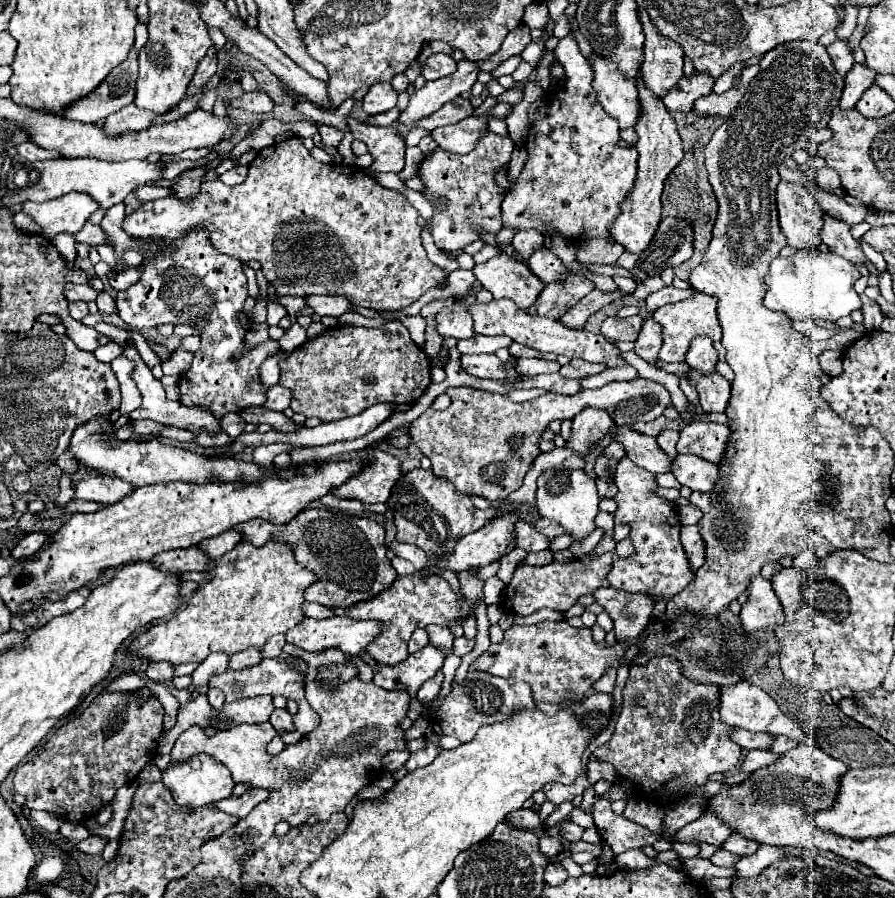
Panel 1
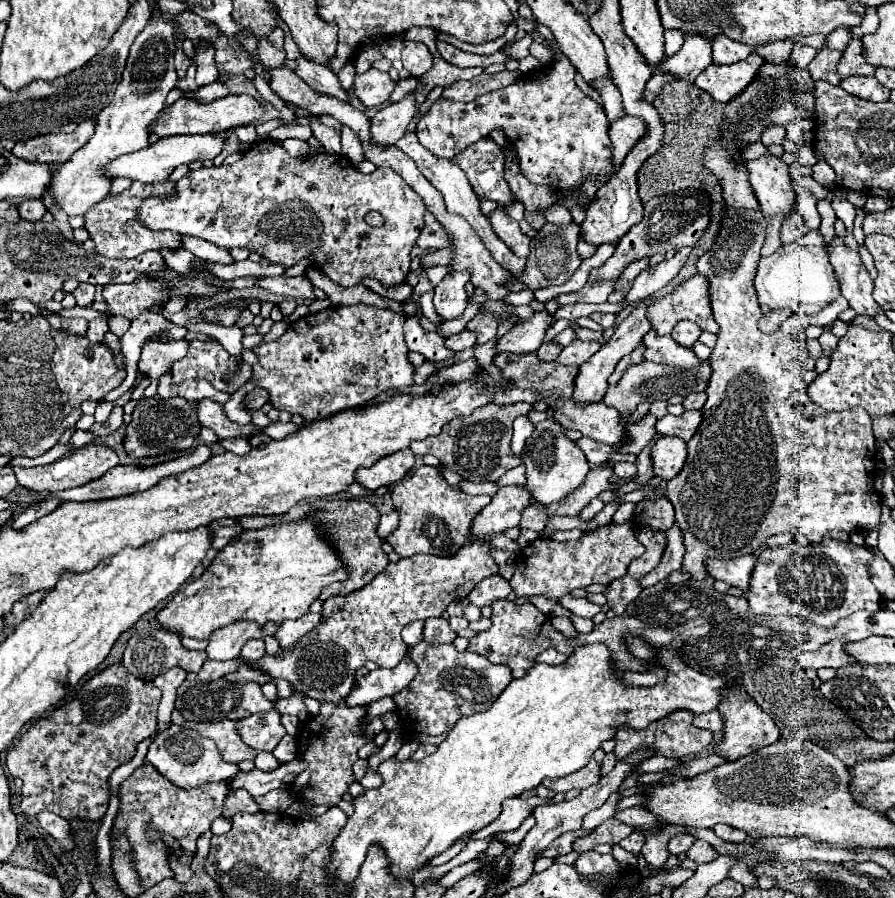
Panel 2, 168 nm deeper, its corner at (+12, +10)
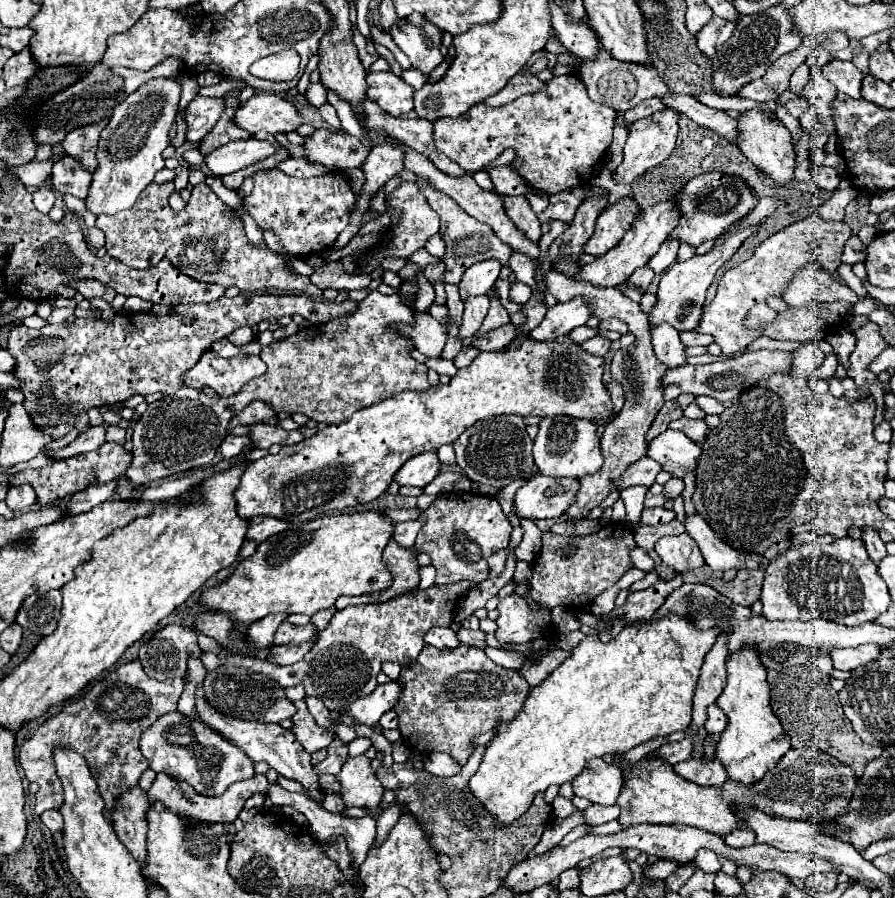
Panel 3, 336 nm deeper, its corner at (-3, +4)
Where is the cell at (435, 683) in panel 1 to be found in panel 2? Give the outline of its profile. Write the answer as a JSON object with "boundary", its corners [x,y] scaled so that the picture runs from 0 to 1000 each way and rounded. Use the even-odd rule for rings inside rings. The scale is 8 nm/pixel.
{"boundary":[[[496,688],[474,690],[474,715],[476,717],[501,717],[507,710],[509,710],[509,706],[503,702],[501,690],[496,690]]]}

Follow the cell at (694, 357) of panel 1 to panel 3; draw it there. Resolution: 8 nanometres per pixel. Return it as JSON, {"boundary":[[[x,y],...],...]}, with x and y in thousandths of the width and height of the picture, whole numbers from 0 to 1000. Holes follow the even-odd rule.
{"boundary":[[[770,367],[770,370],[761,370],[761,381],[765,385],[792,385],[797,381],[797,376],[790,372],[783,372],[779,367],[774,367],[774,370]]]}

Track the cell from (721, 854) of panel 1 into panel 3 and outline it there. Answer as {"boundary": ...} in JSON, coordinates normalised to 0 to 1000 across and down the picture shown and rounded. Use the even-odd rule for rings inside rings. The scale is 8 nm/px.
{"boundary":[[[781,947],[779,955],[777,955],[777,962],[785,971],[803,971],[806,969],[806,962],[801,958],[801,951],[797,951],[797,947]]]}

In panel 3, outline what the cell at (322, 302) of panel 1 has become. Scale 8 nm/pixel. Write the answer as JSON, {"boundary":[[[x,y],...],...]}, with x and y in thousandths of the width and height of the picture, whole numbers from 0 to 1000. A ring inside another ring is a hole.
{"boundary":[[[169,203],[169,207],[155,216],[155,225],[151,225],[146,234],[137,234],[137,238],[128,241],[108,241],[108,254],[117,261],[120,283],[146,298],[166,298],[180,290],[189,290],[200,303],[216,312],[247,316],[251,321],[265,318],[272,325],[307,321],[350,332],[359,330],[359,323],[343,307],[325,303],[318,287],[307,285],[298,272],[280,272],[274,263],[272,249],[263,247],[263,243],[254,243],[256,229],[249,227],[229,203],[213,212],[211,227],[202,236],[193,236],[189,229],[191,214],[193,203]]]}

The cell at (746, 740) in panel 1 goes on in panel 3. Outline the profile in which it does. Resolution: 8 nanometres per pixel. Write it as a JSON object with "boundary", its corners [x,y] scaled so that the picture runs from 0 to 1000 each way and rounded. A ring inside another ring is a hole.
{"boundary":[[[794,784],[790,788],[790,804],[788,804],[788,813],[792,817],[806,817],[812,808],[812,797],[803,791],[801,784]]]}

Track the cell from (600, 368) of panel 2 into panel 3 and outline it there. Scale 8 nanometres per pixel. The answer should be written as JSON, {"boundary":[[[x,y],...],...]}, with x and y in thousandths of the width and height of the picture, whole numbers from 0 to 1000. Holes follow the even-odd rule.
{"boundary":[[[828,252],[828,254],[815,254],[810,258],[810,265],[799,272],[790,283],[785,285],[774,285],[765,292],[754,292],[752,296],[747,296],[736,314],[736,323],[734,323],[734,341],[730,343],[730,347],[725,350],[725,359],[727,361],[736,361],[736,359],[747,359],[750,363],[754,363],[759,370],[761,367],[777,367],[781,363],[781,354],[785,352],[785,339],[788,339],[788,325],[794,318],[801,301],[826,278],[826,274],[830,272],[830,267],[835,267],[839,261],[844,261],[848,256],[848,252]]]}

